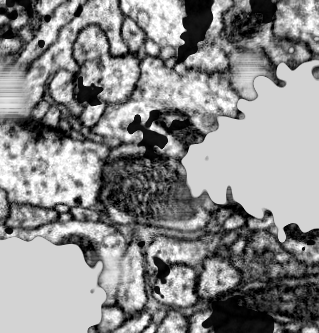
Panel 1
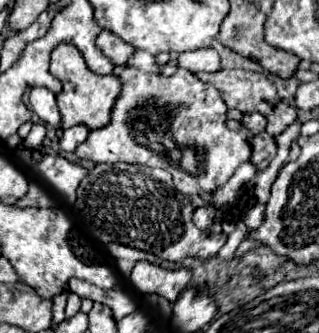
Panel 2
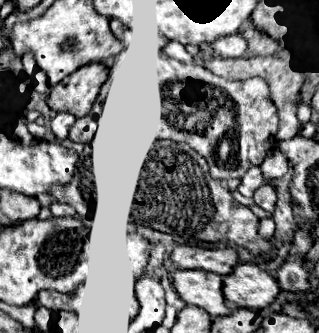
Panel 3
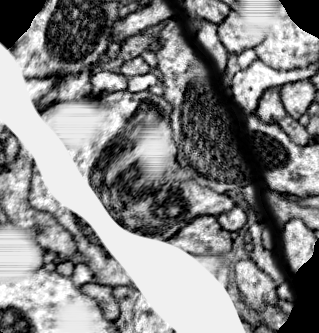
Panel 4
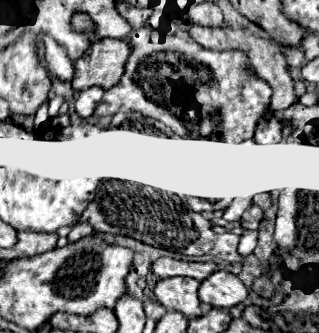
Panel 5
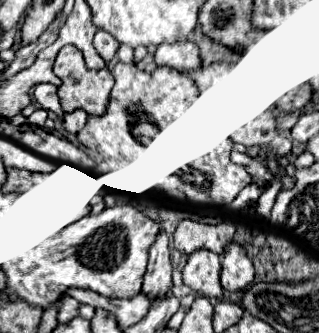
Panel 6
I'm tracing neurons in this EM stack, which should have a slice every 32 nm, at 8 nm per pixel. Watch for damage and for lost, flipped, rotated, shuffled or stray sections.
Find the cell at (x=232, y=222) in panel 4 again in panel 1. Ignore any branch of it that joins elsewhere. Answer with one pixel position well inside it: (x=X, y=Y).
(x=91, y=115)

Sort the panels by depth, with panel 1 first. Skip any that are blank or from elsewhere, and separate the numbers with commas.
1, 6, 2, 5, 3, 4

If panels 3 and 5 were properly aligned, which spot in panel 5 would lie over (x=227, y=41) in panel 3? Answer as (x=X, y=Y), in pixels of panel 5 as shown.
(x=204, y=6)

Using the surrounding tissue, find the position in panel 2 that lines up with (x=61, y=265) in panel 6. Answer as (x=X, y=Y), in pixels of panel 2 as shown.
(x=59, y=254)

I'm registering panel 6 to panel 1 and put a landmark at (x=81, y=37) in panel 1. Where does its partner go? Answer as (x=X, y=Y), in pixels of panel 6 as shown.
(x=60, y=56)

